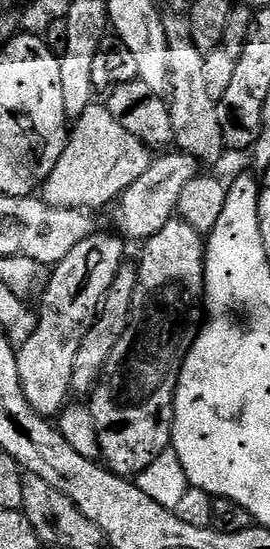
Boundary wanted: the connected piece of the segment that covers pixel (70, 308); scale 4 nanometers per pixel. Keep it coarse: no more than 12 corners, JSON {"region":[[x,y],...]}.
{"region":[[89,235],[53,264],[18,351],[36,413],[71,398],[76,353],[127,258]]}

